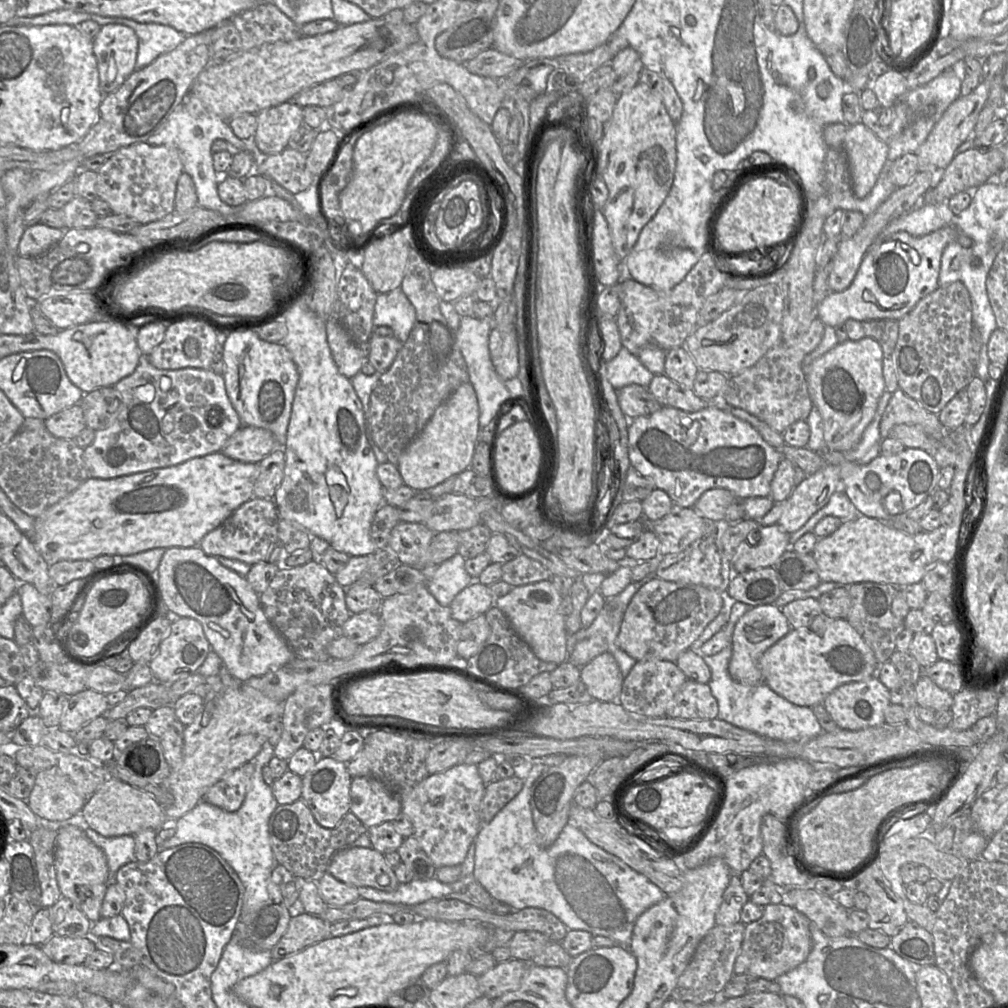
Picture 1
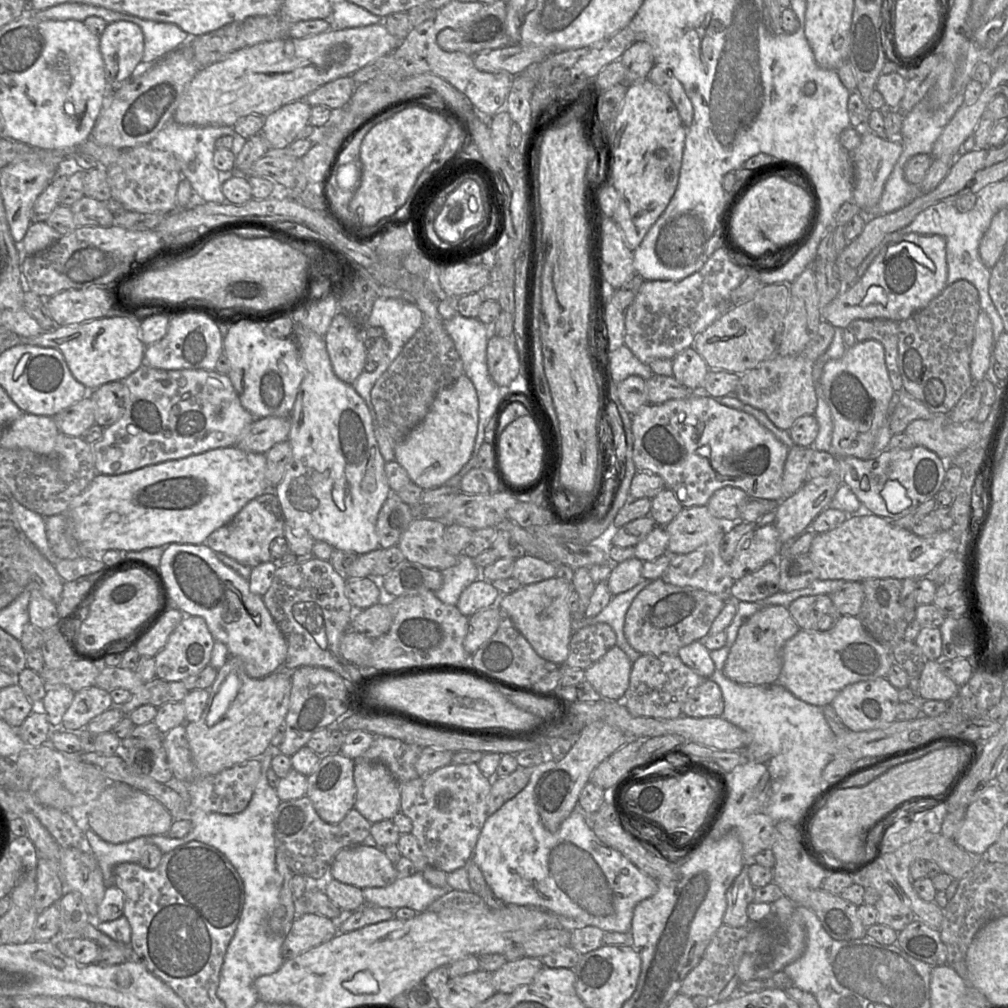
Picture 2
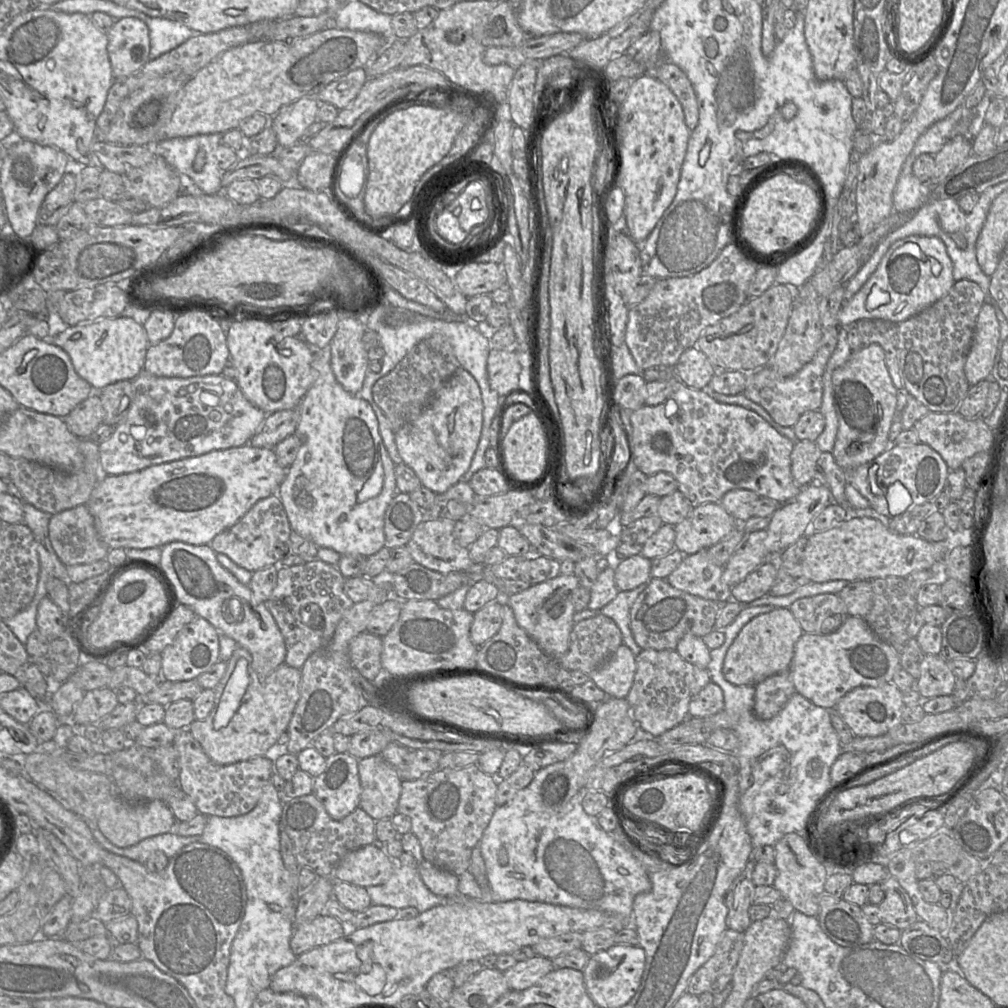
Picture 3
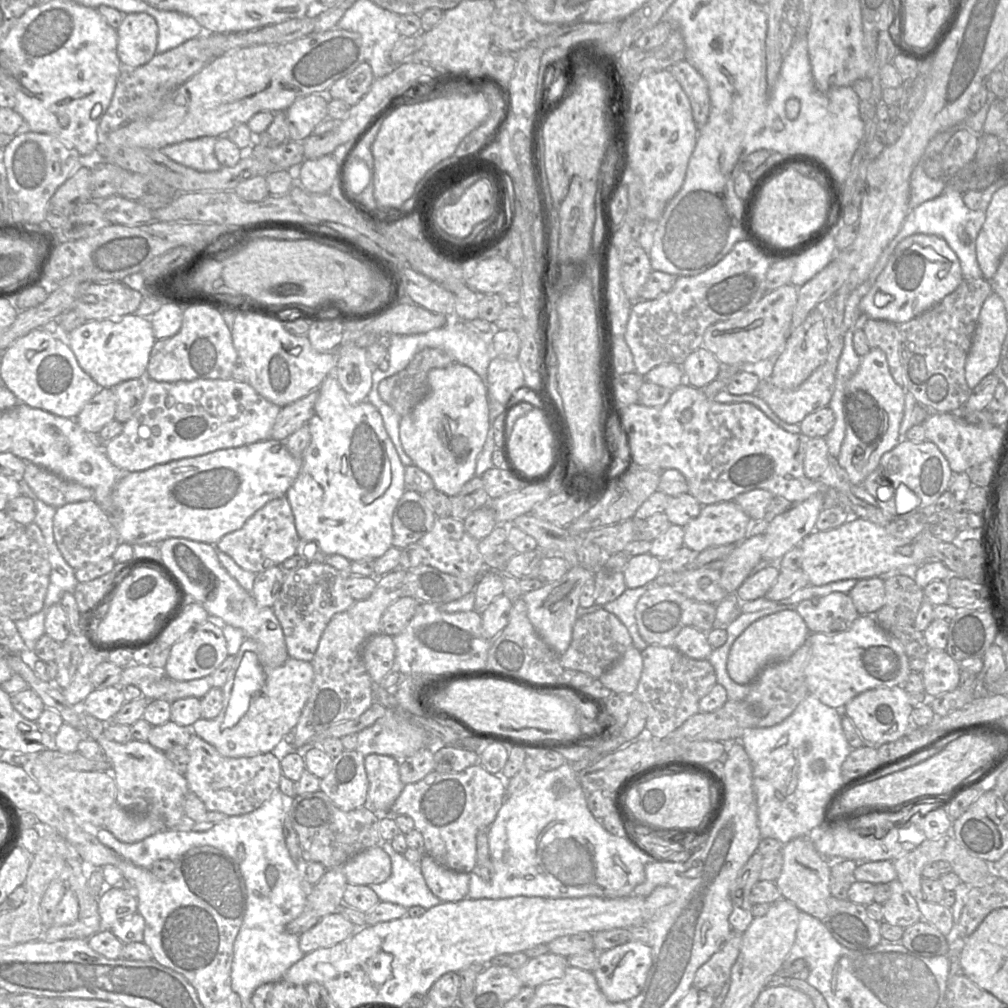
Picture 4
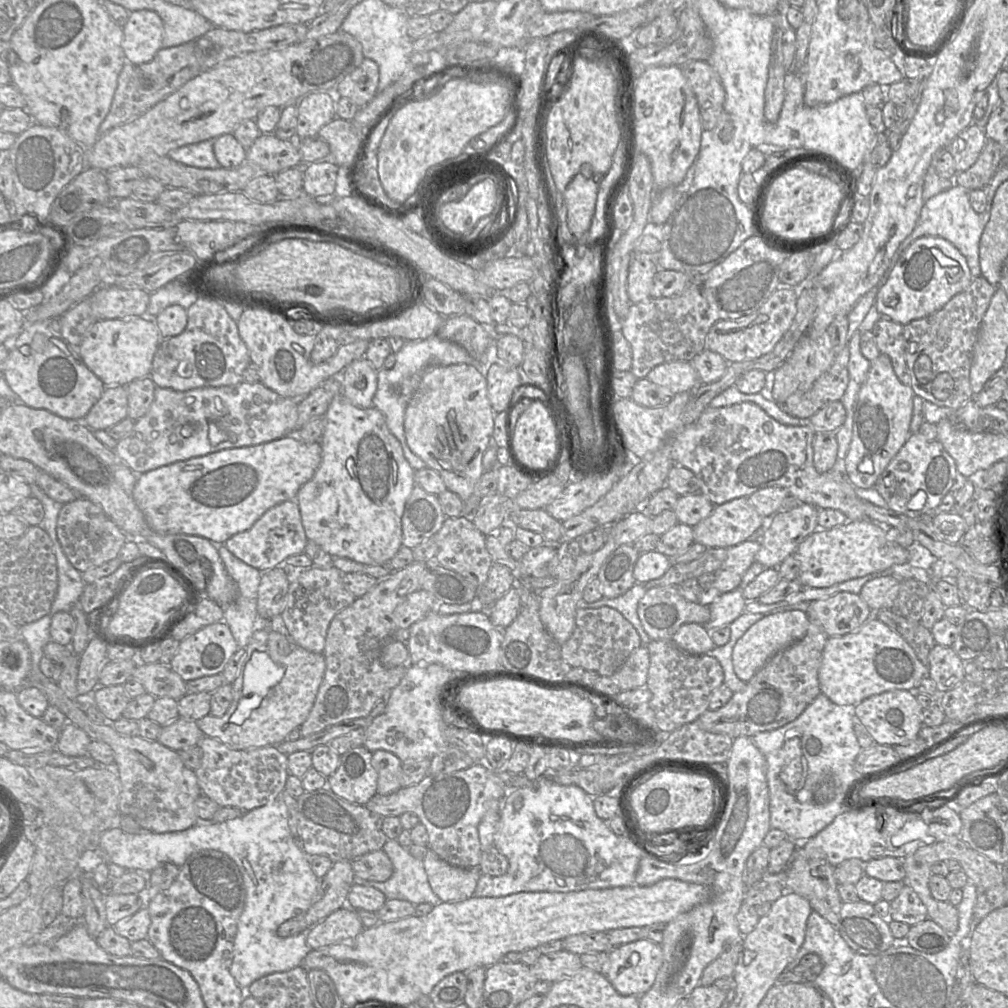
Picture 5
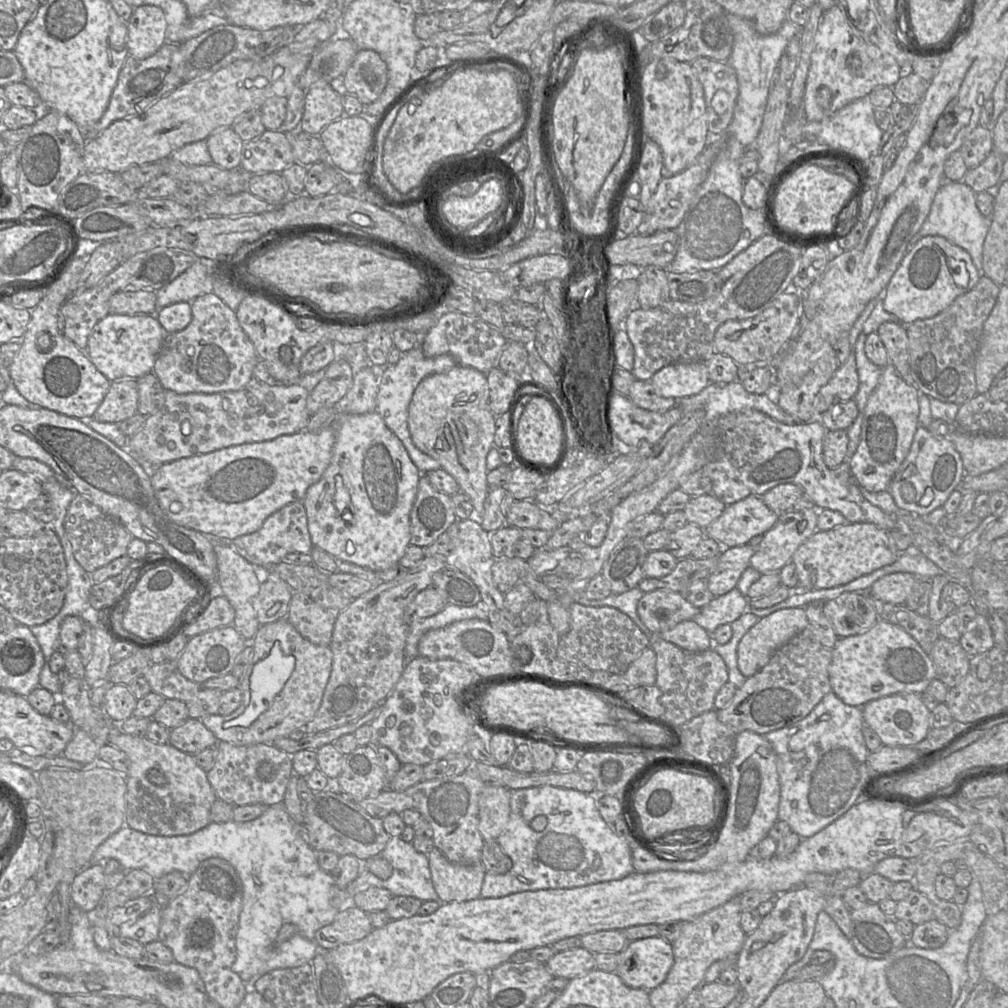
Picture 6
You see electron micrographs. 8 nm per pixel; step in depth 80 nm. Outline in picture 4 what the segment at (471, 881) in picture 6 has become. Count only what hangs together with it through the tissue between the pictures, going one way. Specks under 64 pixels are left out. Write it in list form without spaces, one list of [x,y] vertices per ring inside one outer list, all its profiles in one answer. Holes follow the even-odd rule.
[[[423,855],[420,869],[428,888],[441,902],[458,902],[468,897],[469,873],[450,870],[428,855]]]

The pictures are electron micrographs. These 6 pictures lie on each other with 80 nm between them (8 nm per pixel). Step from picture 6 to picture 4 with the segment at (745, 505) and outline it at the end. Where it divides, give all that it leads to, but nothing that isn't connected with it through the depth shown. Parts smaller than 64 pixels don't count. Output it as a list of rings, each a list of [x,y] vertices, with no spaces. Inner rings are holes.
[[[735,501],[703,505],[699,515],[683,527],[683,544],[696,552],[713,546],[739,544],[747,537],[748,529],[752,523],[753,520]]]

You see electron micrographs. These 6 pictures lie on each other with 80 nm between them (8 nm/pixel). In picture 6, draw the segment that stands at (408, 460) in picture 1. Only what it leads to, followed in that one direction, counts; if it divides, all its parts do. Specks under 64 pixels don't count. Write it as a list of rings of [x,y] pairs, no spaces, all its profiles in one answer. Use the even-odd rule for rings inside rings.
[[[455,365],[445,373],[424,378],[415,389],[408,408],[408,428],[414,445],[435,459],[449,473],[466,494],[473,506],[473,516],[478,520],[484,511],[484,501],[489,492],[486,457],[493,447],[496,416],[489,405],[489,388],[486,374],[472,367]]]

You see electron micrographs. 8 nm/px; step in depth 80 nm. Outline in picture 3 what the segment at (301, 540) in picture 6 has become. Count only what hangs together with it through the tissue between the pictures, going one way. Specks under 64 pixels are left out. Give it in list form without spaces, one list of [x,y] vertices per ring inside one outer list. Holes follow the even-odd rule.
[[[272,494],[254,504],[234,526],[215,536],[210,546],[215,553],[228,556],[235,564],[253,573],[272,566],[292,554],[291,532],[280,497]]]

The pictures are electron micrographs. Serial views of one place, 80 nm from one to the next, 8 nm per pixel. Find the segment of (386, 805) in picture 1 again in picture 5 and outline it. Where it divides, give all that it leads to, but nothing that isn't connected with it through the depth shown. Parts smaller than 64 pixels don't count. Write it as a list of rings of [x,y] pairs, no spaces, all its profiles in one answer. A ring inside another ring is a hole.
[[[377,750],[372,753],[371,764],[377,773],[377,794],[390,795],[402,788],[402,761],[396,755],[385,750]]]

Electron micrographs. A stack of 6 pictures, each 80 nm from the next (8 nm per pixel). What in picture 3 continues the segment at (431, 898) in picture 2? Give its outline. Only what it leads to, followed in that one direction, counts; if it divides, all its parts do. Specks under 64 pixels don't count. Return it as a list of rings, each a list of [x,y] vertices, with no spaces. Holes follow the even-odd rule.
[[[391,858],[393,874],[383,885],[367,887],[372,905],[392,907],[401,910],[416,908],[420,913],[444,902],[424,885],[418,869],[402,866],[399,858]]]

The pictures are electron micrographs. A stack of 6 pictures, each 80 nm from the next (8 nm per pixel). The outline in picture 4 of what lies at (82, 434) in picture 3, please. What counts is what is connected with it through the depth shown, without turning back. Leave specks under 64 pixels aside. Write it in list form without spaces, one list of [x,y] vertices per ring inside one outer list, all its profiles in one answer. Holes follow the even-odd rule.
[[[102,388],[76,417],[78,425],[88,434],[98,432],[115,419],[116,396],[112,388]]]

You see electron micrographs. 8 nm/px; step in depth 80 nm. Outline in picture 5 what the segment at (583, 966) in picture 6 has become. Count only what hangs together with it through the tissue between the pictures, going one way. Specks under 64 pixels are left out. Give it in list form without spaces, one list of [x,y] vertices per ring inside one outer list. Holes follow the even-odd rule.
[[[566,950],[541,955],[537,962],[530,966],[539,981],[552,983],[579,971],[582,967],[580,955]]]

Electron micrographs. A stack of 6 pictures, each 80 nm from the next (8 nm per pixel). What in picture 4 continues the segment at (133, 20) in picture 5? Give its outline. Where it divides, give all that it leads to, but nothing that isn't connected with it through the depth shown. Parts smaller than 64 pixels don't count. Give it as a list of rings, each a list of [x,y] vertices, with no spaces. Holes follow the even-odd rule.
[[[146,13],[125,15],[117,28],[117,54],[124,69],[148,63],[157,53],[158,25]]]

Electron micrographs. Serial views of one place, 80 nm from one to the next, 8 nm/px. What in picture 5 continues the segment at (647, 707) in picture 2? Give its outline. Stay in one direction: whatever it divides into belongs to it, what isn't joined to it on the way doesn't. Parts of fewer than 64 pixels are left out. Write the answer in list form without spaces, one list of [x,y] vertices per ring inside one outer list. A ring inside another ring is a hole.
[[[653,640],[646,646],[650,657],[646,687],[652,693],[651,708],[656,718],[653,737],[662,739],[662,734],[696,721],[708,710],[712,692],[724,682],[724,672],[715,657],[689,654],[671,640]]]

